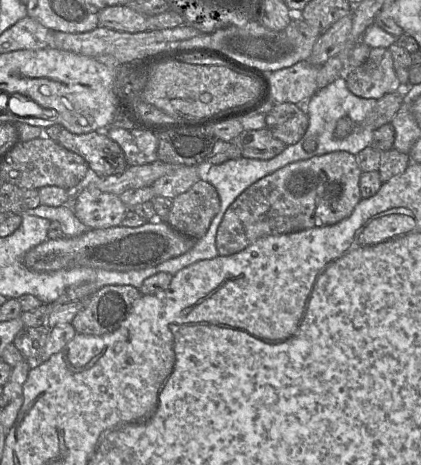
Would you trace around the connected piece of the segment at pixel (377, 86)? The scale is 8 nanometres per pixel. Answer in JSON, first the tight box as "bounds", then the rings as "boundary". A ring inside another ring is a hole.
{"bounds":[345,48,400,99],"boundary":[[[371,48],[368,58],[358,67],[347,69],[345,79],[348,89],[356,96],[380,99],[400,88],[394,61],[386,48]]]}

